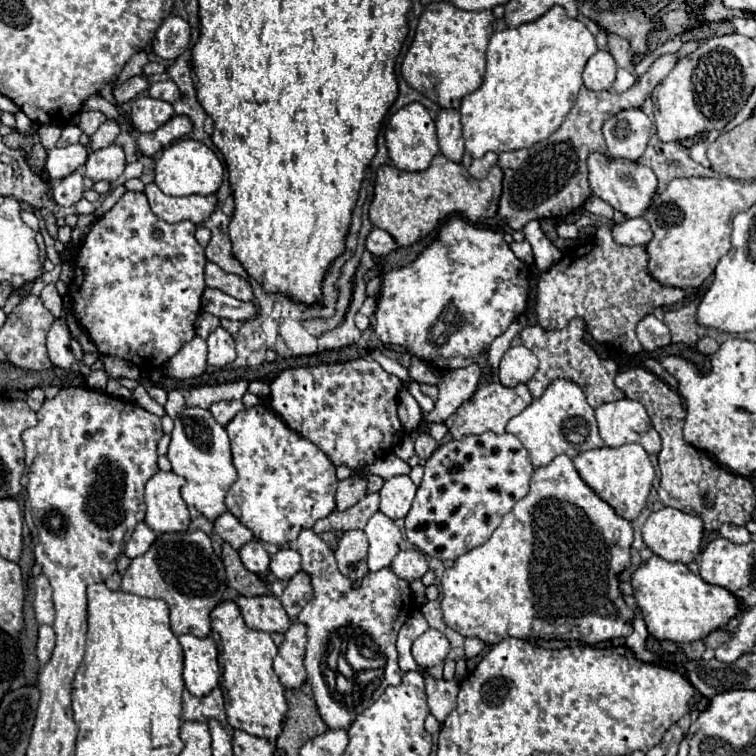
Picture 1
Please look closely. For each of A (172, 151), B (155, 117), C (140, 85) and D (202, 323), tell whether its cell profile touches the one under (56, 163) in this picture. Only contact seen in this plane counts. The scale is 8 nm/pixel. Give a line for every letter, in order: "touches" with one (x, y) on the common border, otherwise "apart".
A: apart
B: apart
C: apart
D: apart

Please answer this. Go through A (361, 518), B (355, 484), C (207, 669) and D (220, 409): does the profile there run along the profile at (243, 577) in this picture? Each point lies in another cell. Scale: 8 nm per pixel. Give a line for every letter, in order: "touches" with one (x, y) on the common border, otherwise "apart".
A: apart
B: apart
C: apart
D: apart

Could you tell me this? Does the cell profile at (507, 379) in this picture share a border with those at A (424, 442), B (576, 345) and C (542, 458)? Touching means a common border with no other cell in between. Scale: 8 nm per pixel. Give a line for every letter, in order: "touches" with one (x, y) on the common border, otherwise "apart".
A: apart
B: touches (536, 359)
C: apart

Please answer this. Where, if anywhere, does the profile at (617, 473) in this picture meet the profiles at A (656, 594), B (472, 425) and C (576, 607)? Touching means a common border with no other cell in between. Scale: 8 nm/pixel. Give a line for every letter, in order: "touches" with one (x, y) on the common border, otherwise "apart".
A: apart
B: apart
C: touches (596, 493)

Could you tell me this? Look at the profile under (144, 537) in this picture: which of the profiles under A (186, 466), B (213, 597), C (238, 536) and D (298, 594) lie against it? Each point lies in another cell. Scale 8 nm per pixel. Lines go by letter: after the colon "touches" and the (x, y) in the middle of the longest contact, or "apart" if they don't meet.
A: apart
B: touches (146, 550)
C: apart
D: apart

